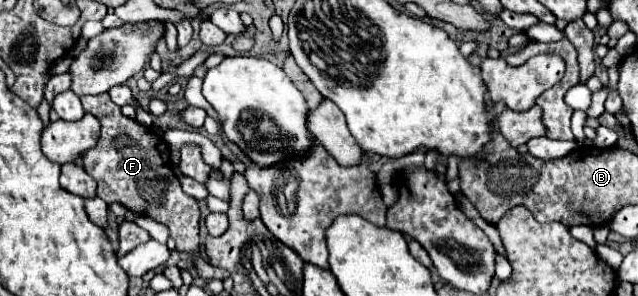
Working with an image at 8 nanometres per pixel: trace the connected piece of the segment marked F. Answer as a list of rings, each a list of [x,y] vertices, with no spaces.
[[[109,93],[83,95],[83,109],[91,111],[101,121],[101,137],[95,147],[83,153],[85,171],[97,181],[97,197],[105,203],[121,203],[137,215],[147,215],[169,229],[171,239],[177,243],[179,253],[191,253],[193,265],[201,279],[225,279],[227,271],[213,267],[199,255],[199,205],[193,197],[181,191],[181,185],[169,165],[169,147],[157,137],[151,127],[139,125],[121,113]]]

